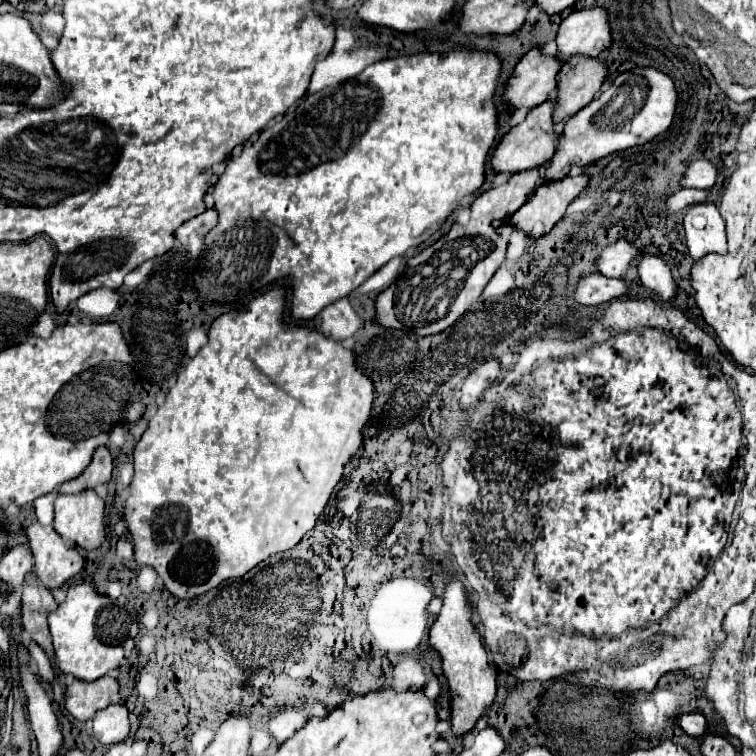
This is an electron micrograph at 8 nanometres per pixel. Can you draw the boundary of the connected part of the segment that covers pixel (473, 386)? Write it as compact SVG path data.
M484 358L480 364L476 364L472 368L470 376L466 378L464 386L462 386L460 404L462 406L474 406L474 404L478 404L478 400L482 398L480 394L484 394L484 390L488 388L488 384L494 384L498 370L500 370L498 358Z

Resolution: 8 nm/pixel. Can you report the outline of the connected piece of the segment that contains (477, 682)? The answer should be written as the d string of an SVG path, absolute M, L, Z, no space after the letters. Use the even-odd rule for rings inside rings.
M450 580L444 592L442 612L430 628L430 648L440 656L442 674L448 680L448 696L452 708L450 724L454 736L464 736L472 732L484 710L488 710L496 698L496 668L490 666L486 648L470 618L472 608L468 604L464 586L458 580Z

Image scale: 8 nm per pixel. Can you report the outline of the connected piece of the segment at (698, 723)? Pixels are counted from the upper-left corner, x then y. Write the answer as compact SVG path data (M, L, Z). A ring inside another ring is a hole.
M682 714L676 718L676 722L688 736L698 738L706 732L706 718L702 714Z

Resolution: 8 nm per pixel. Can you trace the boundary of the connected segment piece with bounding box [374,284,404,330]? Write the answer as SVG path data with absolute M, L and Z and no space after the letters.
M394 284L384 292L380 292L374 304L376 304L376 322L380 326L394 328L394 330L404 328L404 324L400 324L400 320L396 320L396 314L394 314Z

